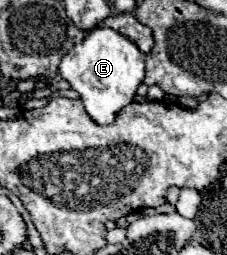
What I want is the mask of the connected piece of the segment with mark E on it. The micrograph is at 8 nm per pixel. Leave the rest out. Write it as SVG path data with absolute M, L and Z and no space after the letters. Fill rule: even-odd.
M94 28L62 58L58 72L80 94L86 114L96 124L112 124L116 114L134 102L136 90L144 80L144 54L118 32Z

